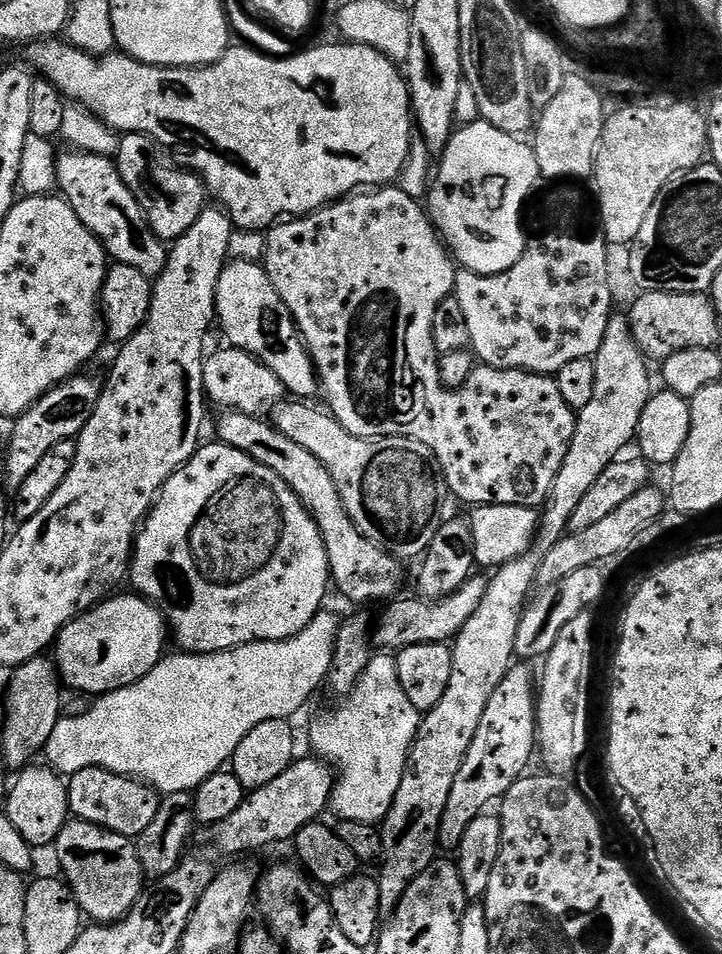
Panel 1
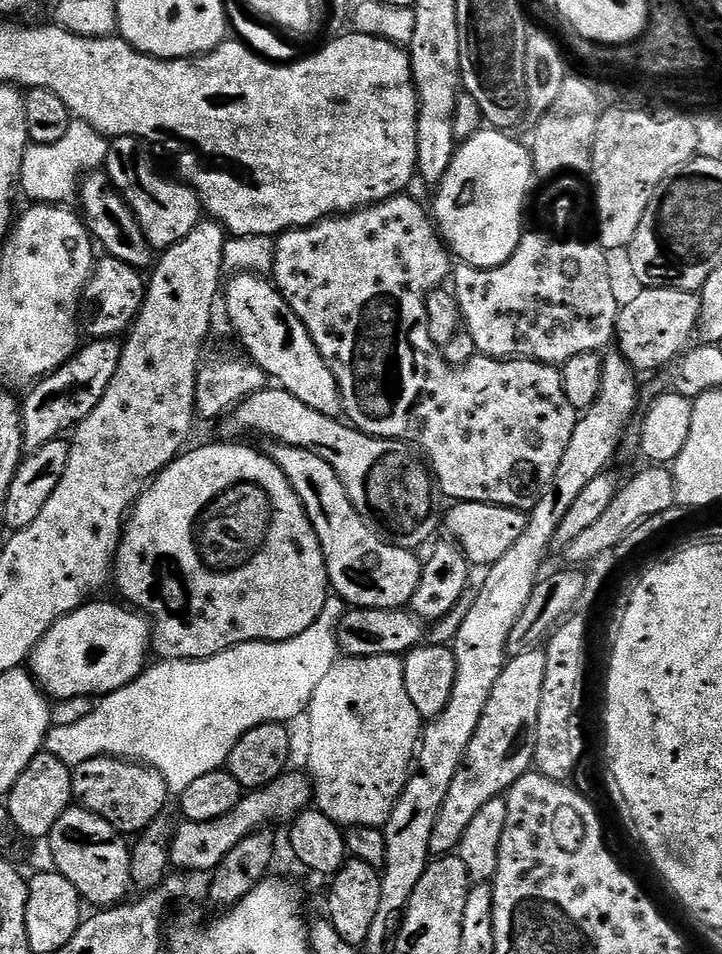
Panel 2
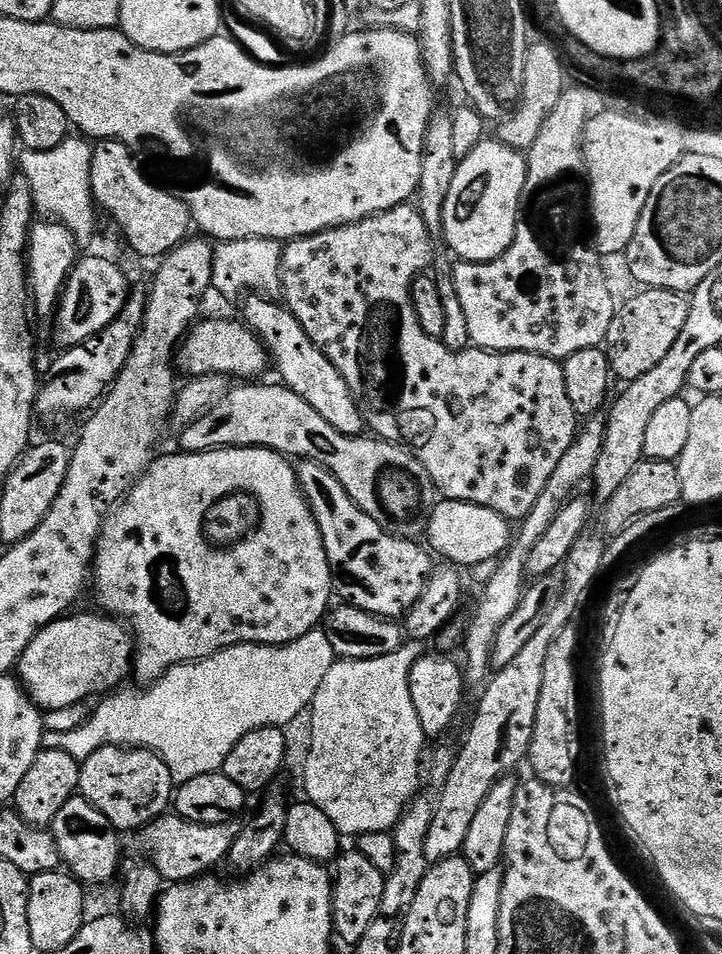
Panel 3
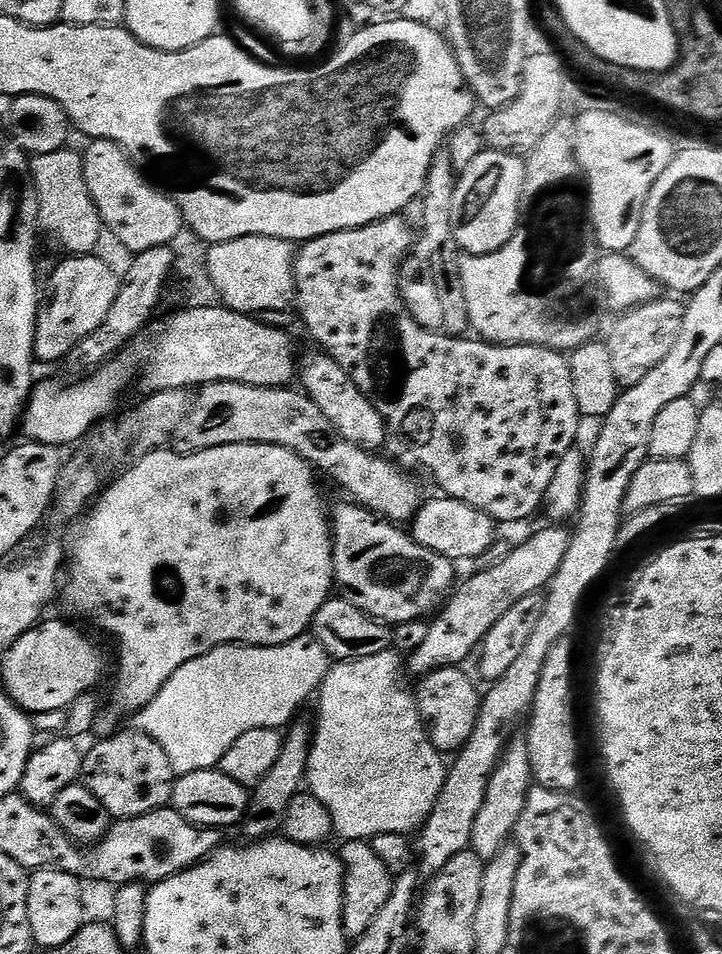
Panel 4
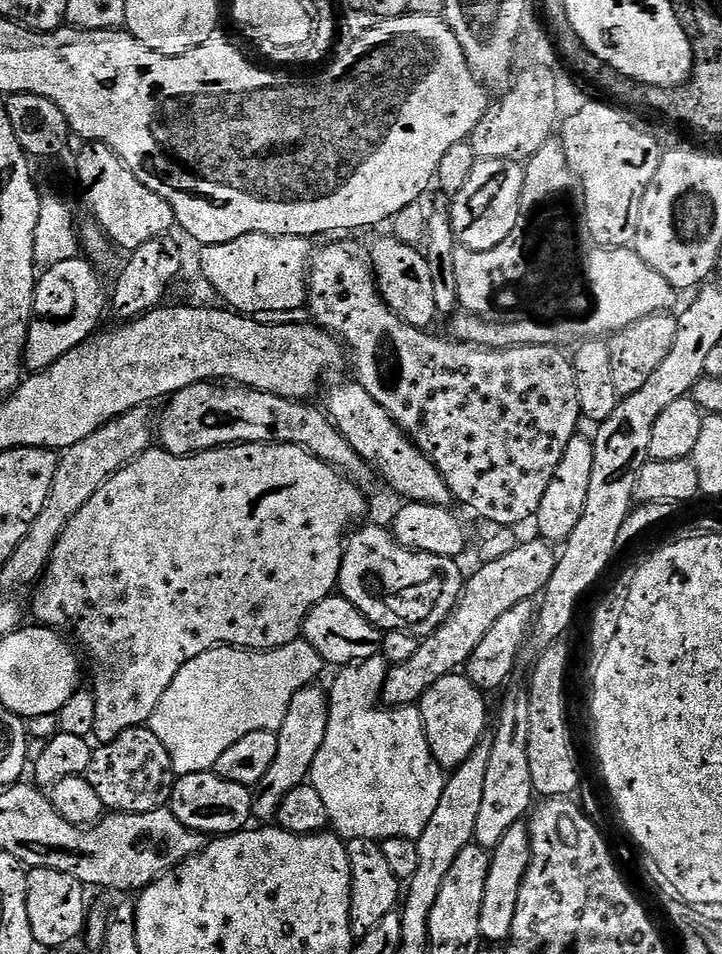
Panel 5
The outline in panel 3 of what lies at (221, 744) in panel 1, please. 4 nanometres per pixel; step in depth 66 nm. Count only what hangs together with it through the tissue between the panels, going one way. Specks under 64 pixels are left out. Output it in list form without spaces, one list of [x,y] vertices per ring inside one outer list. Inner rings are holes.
[[[320,626],[311,628],[305,636],[298,638],[292,644],[281,644],[279,646],[269,646],[266,644],[235,644],[233,648],[224,648],[205,660],[198,660],[190,664],[179,664],[177,668],[172,668],[167,674],[161,676],[159,680],[147,685],[143,690],[140,690],[144,692],[124,692],[125,690],[113,691],[107,698],[99,701],[101,704],[97,706],[96,713],[94,713],[85,724],[80,724],[77,728],[72,728],[70,730],[45,729],[40,746],[42,750],[56,750],[60,748],[66,754],[70,754],[70,758],[79,761],[90,758],[90,754],[94,754],[94,750],[98,750],[102,746],[110,746],[111,744],[114,746],[122,746],[123,748],[149,748],[150,751],[157,752],[158,755],[164,759],[166,766],[170,766],[170,774],[172,775],[173,781],[175,781],[177,785],[182,785],[190,778],[198,778],[202,774],[221,771],[226,762],[226,754],[230,754],[230,750],[234,750],[234,746],[238,746],[238,742],[248,731],[250,731],[250,729],[288,726],[291,720],[298,719],[303,712],[305,715],[312,707],[314,694],[318,694],[318,686],[322,686],[322,678],[326,678],[326,670],[330,670],[330,666],[335,664],[337,659],[336,652],[330,646],[330,638],[326,638],[324,629]]]

